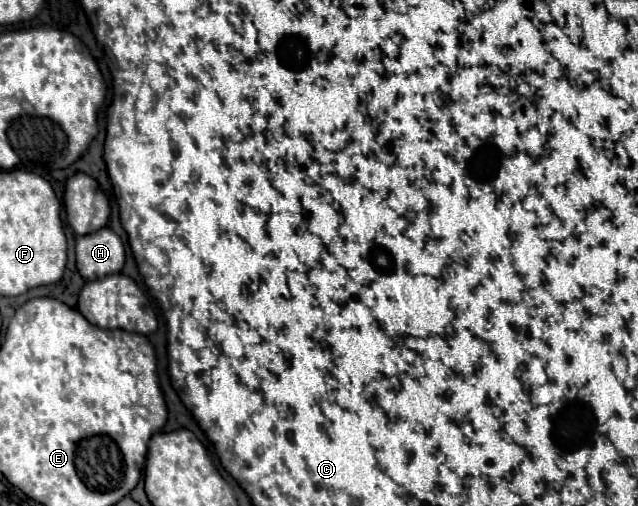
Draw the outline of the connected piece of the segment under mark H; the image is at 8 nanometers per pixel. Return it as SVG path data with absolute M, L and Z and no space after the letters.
M103 227L97 233L77 237L75 253L77 269L87 281L119 273L125 263L123 243L109 227Z

